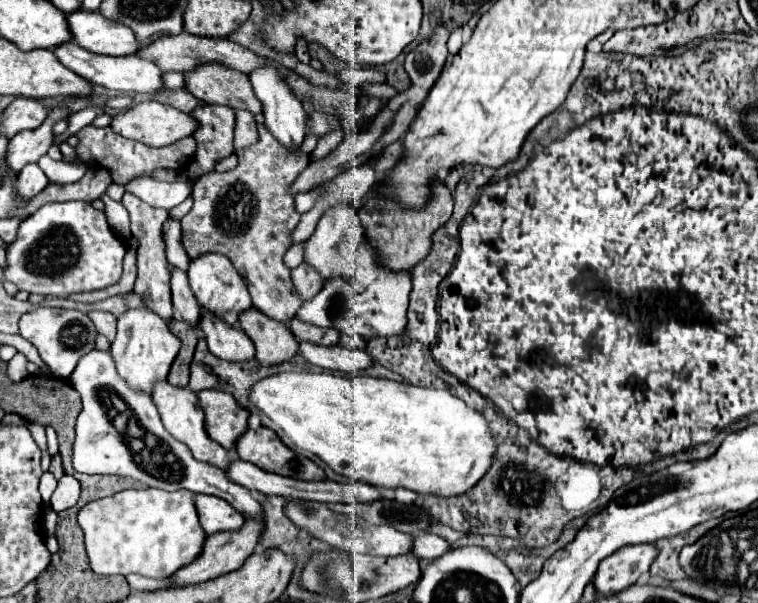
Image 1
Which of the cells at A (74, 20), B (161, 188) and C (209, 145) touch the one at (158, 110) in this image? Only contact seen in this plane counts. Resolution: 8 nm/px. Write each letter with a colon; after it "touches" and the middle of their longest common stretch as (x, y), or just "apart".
A: apart
B: apart
C: touches (195, 121)

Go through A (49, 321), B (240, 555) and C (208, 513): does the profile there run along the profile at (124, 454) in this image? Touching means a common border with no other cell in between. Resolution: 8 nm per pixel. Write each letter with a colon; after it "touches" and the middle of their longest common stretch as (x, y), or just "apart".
A: touches (79, 360)
B: touches (254, 519)
C: touches (225, 501)

